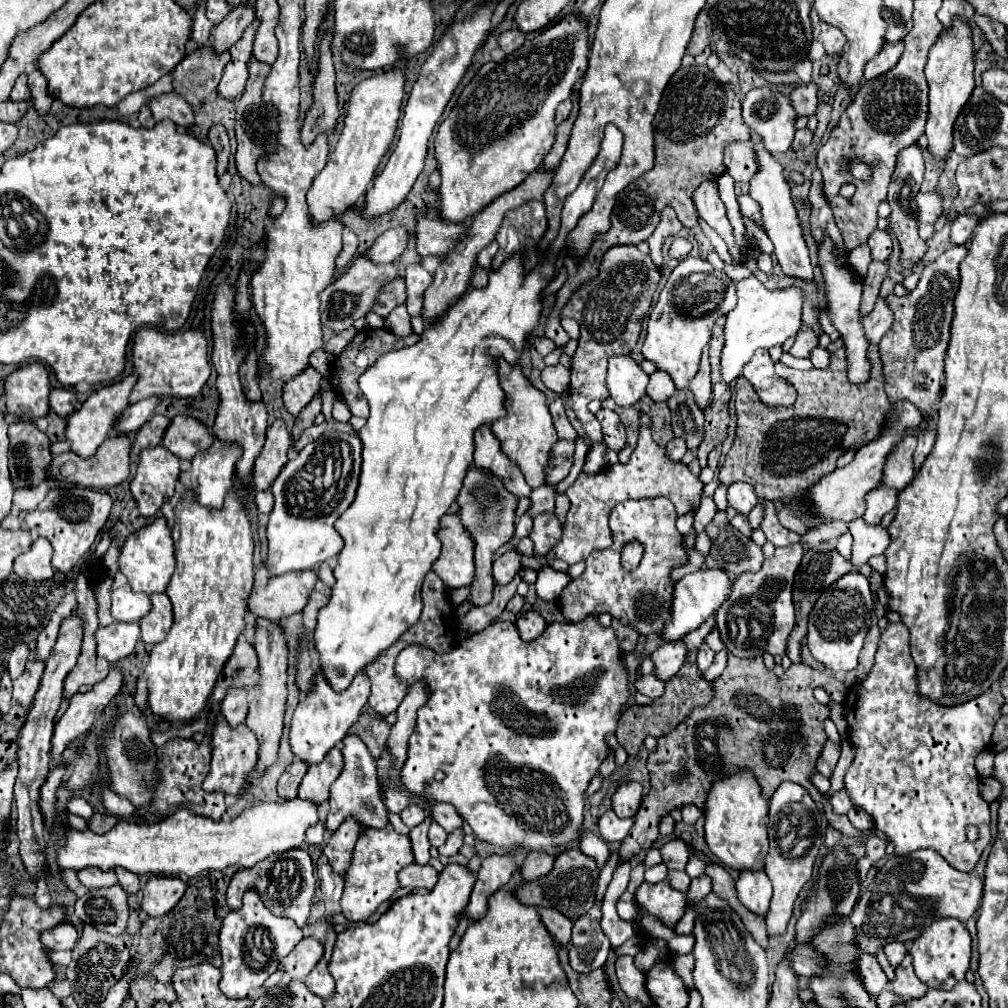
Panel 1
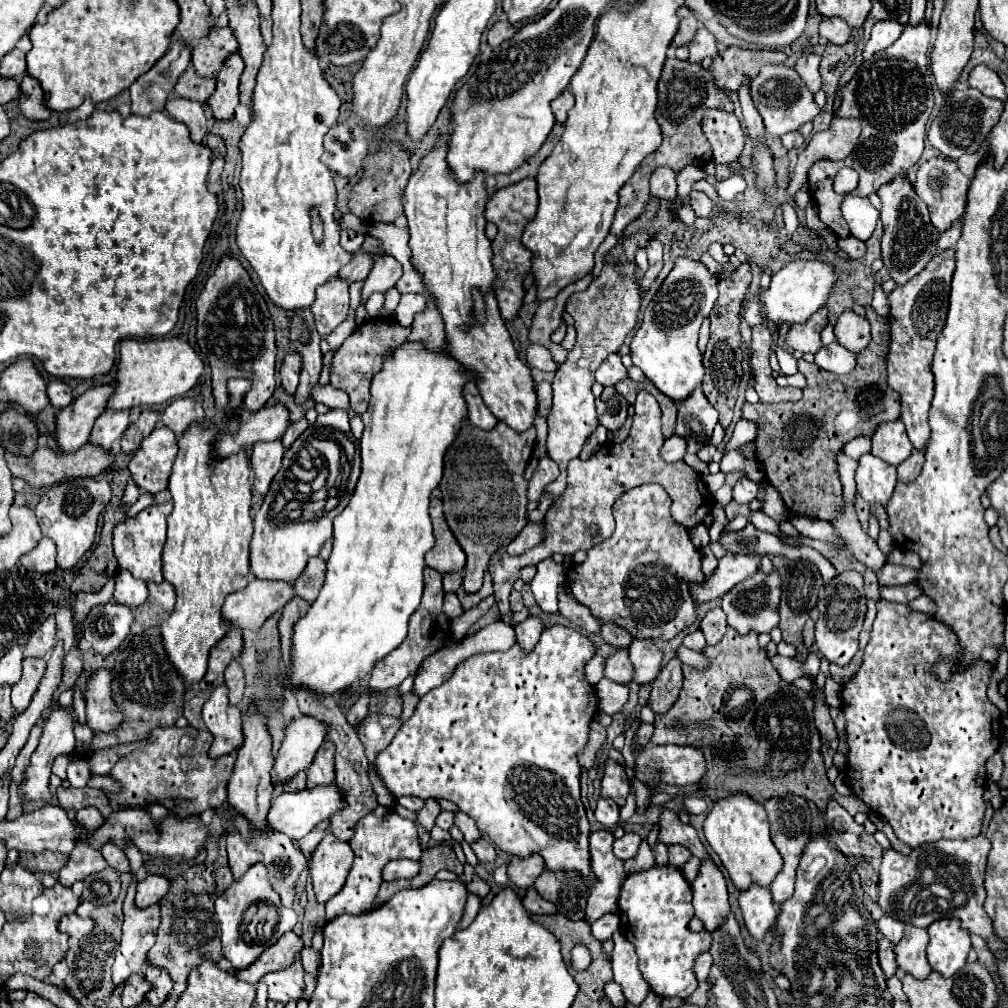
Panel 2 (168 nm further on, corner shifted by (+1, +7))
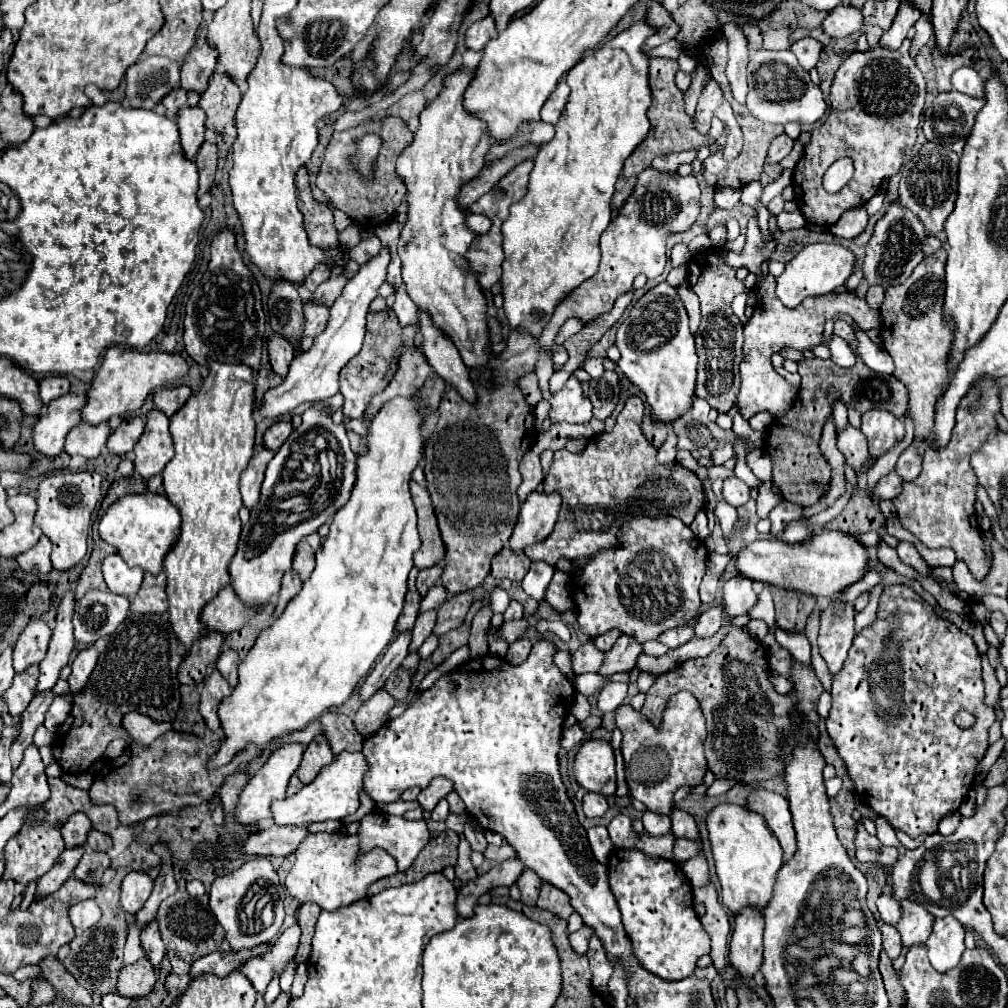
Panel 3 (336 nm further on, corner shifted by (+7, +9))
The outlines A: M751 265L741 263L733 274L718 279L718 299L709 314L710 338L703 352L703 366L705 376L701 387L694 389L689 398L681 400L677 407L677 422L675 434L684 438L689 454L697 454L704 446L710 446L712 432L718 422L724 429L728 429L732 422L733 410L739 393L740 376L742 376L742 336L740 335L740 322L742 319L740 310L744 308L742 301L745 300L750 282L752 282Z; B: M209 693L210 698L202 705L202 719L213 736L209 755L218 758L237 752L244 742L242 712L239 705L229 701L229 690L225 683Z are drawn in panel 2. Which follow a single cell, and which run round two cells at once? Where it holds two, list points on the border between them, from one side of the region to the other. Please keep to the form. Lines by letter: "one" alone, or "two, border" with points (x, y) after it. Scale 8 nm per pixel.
A: two, border (701, 387), (700, 389), (704, 397), (716, 410), (719, 421)
B: one

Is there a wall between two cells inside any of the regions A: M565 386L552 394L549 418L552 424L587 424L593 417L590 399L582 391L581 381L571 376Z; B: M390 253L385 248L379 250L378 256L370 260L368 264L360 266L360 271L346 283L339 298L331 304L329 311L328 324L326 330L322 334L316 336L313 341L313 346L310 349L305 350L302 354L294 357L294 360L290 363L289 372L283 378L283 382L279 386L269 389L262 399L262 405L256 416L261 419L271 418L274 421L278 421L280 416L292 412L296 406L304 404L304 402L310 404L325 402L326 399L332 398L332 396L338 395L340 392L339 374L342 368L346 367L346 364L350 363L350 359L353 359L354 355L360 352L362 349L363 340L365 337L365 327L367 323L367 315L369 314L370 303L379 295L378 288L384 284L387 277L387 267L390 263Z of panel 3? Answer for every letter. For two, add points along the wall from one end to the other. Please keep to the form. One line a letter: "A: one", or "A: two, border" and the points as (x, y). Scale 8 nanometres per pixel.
A: one
B: one

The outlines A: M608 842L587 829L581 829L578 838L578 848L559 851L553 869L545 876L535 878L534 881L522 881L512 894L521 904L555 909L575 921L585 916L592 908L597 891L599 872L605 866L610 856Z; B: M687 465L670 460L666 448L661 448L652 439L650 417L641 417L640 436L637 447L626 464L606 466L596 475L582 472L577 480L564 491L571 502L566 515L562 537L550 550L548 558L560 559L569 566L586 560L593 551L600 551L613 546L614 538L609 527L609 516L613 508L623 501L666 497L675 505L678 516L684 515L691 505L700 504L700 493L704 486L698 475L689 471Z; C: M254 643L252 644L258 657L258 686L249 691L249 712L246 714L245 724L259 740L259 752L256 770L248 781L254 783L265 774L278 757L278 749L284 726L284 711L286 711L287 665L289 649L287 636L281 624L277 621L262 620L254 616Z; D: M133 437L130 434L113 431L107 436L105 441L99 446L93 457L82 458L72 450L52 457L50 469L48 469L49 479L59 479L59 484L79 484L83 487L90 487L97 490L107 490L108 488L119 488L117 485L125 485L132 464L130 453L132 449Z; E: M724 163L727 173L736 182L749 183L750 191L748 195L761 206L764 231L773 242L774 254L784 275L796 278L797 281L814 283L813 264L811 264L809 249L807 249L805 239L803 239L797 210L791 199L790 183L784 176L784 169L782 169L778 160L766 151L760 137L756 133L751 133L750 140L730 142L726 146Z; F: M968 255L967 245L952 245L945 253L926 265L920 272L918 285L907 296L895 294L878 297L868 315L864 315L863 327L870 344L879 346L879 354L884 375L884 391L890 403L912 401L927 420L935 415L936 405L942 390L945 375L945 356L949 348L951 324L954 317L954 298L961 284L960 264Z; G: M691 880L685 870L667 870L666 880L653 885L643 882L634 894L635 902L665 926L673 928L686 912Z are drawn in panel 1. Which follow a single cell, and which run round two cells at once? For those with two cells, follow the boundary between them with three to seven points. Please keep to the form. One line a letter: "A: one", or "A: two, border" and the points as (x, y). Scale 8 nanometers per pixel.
A: two, border (578, 847), (595, 861), (599, 870)
B: one
C: one
D: one
E: two, border (751, 139), (757, 169), (749, 182)
F: two, border (886, 297), (885, 303), (892, 312), (893, 320), (890, 329), (880, 339), (878, 344)
G: two, border (666, 879), (673, 888), (686, 895)

